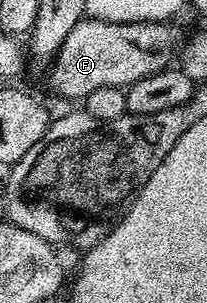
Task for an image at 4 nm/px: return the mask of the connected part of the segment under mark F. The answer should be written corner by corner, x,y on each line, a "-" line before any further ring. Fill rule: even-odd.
83,18
72,26
72,34
64,38
64,46
60,46
57,56
54,57
50,68
50,88
58,96
66,100
85,101
92,90
100,90
100,86
116,86
127,89
131,84
140,82
152,74
162,72
175,63
176,57
181,53
184,35
174,22
157,20
156,22
104,22

